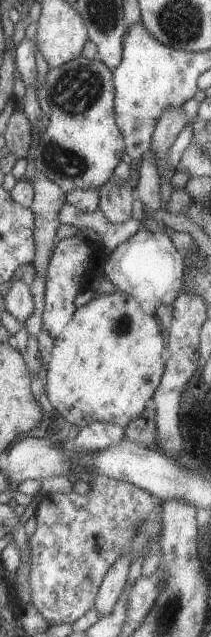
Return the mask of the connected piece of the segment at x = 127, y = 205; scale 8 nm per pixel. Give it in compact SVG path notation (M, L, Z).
M112 177L98 189L99 210L111 223L124 223L132 218L134 197L132 197L133 188L130 182L118 181L116 177Z

